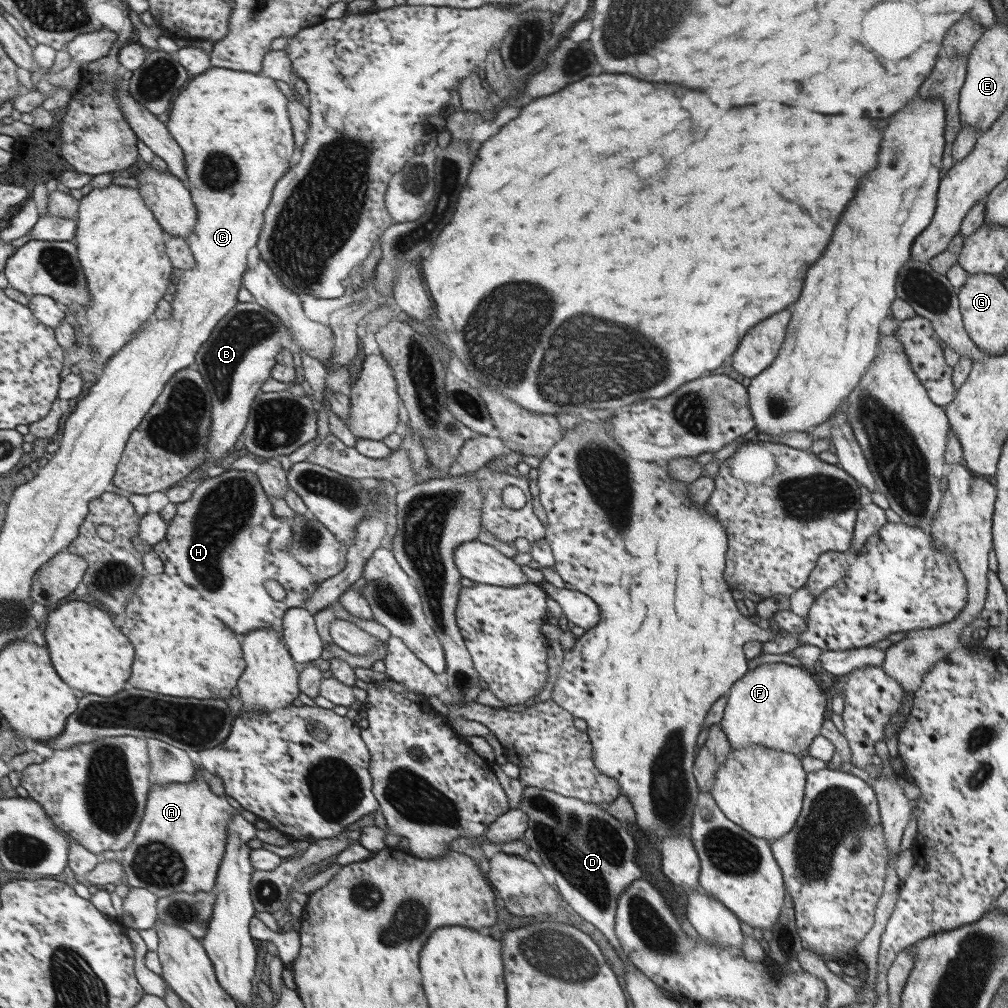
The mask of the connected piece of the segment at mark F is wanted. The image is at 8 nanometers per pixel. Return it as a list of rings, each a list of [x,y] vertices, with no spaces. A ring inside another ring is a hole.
[[[759,665],[750,669],[728,694],[720,724],[732,750],[740,751],[743,745],[761,744],[800,758],[821,733],[820,728],[824,728],[826,698],[812,676],[798,666]]]

